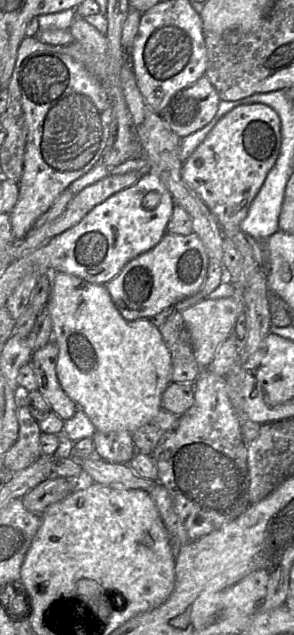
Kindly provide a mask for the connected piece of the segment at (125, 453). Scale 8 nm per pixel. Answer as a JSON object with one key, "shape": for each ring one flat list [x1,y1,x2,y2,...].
{"shape":[[124,430,110,433,96,431,93,435,95,456,109,463,128,464,136,454,131,435]]}

